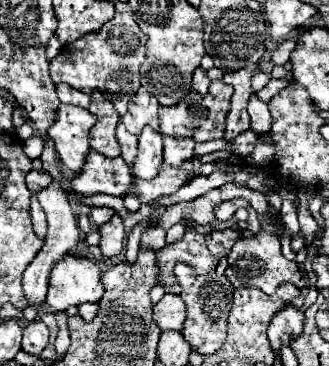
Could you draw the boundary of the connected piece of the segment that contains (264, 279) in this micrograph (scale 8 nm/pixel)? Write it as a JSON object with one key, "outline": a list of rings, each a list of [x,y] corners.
{"outline":[[[261,228],[259,234],[253,234],[235,242],[235,246],[229,252],[229,266],[225,276],[235,288],[241,288],[241,286],[259,288],[265,294],[273,294],[281,282],[291,282],[297,288],[307,288],[307,280],[301,274],[297,262],[291,262],[281,254],[279,236],[271,232],[271,228]]]}

